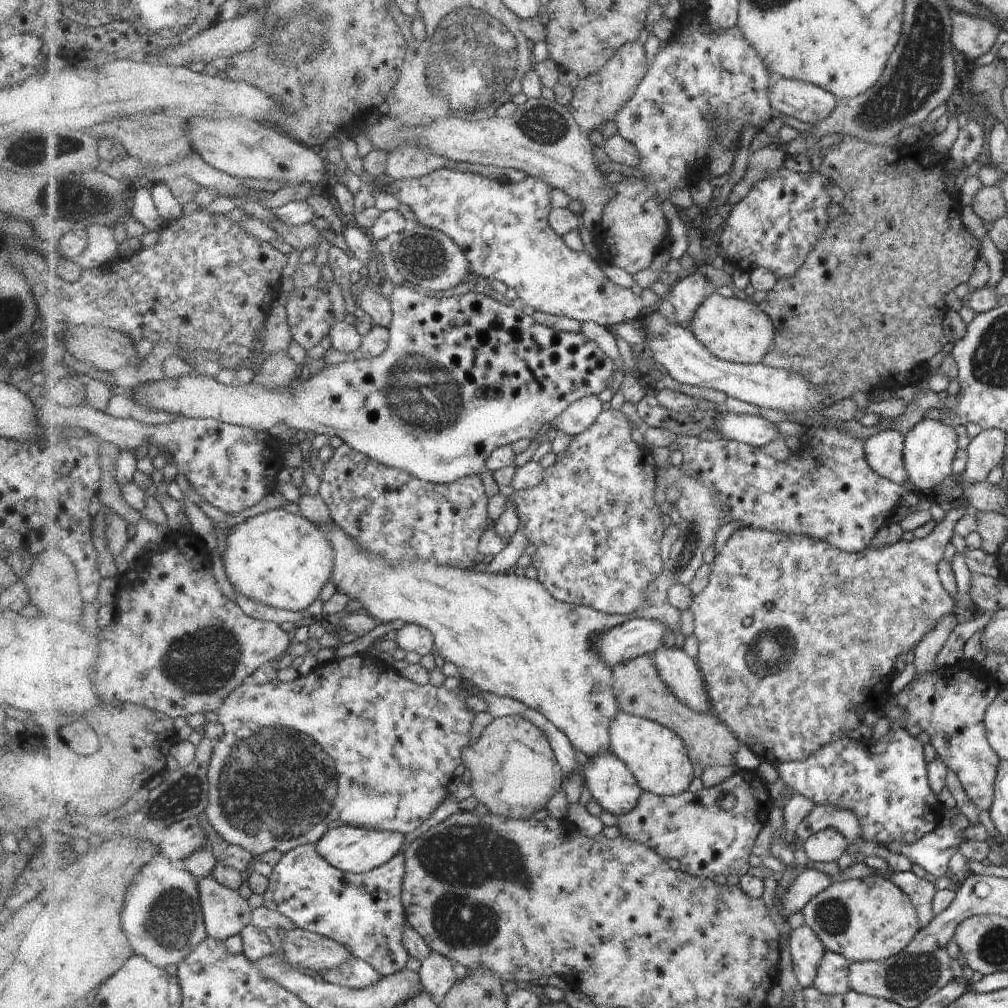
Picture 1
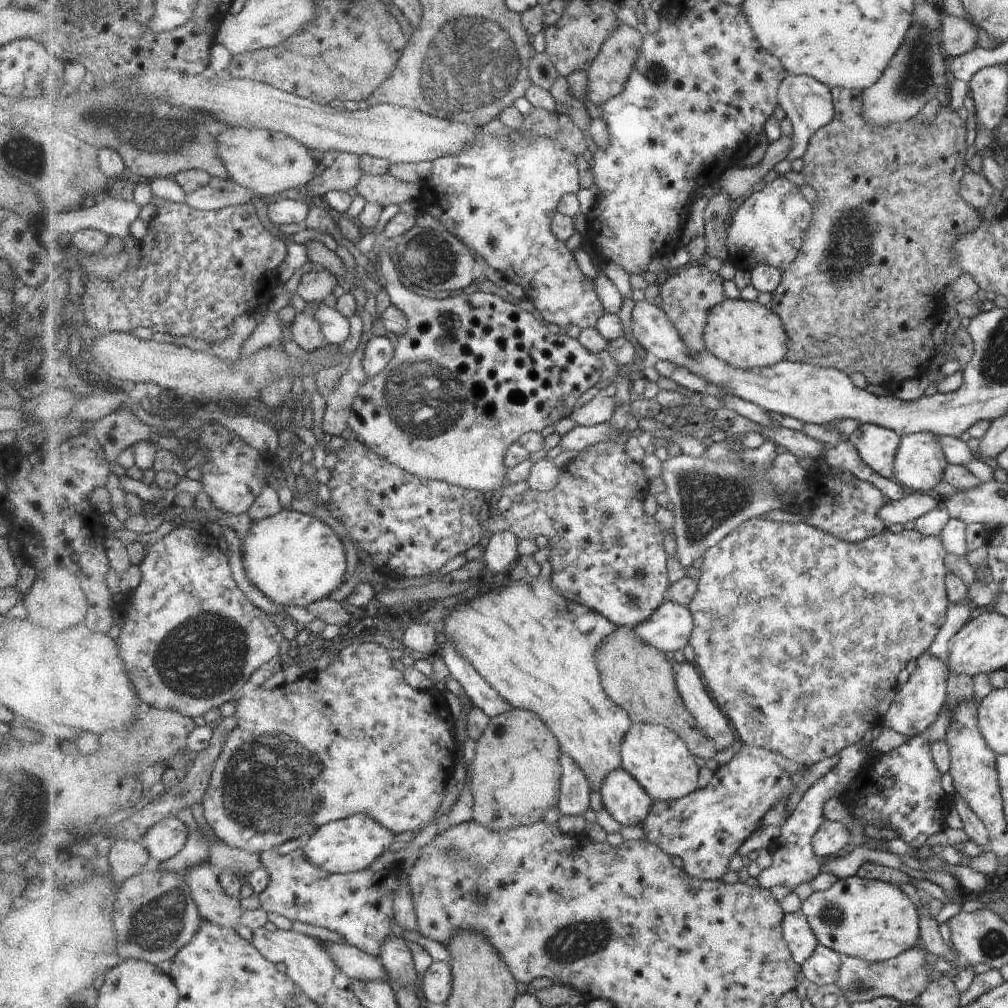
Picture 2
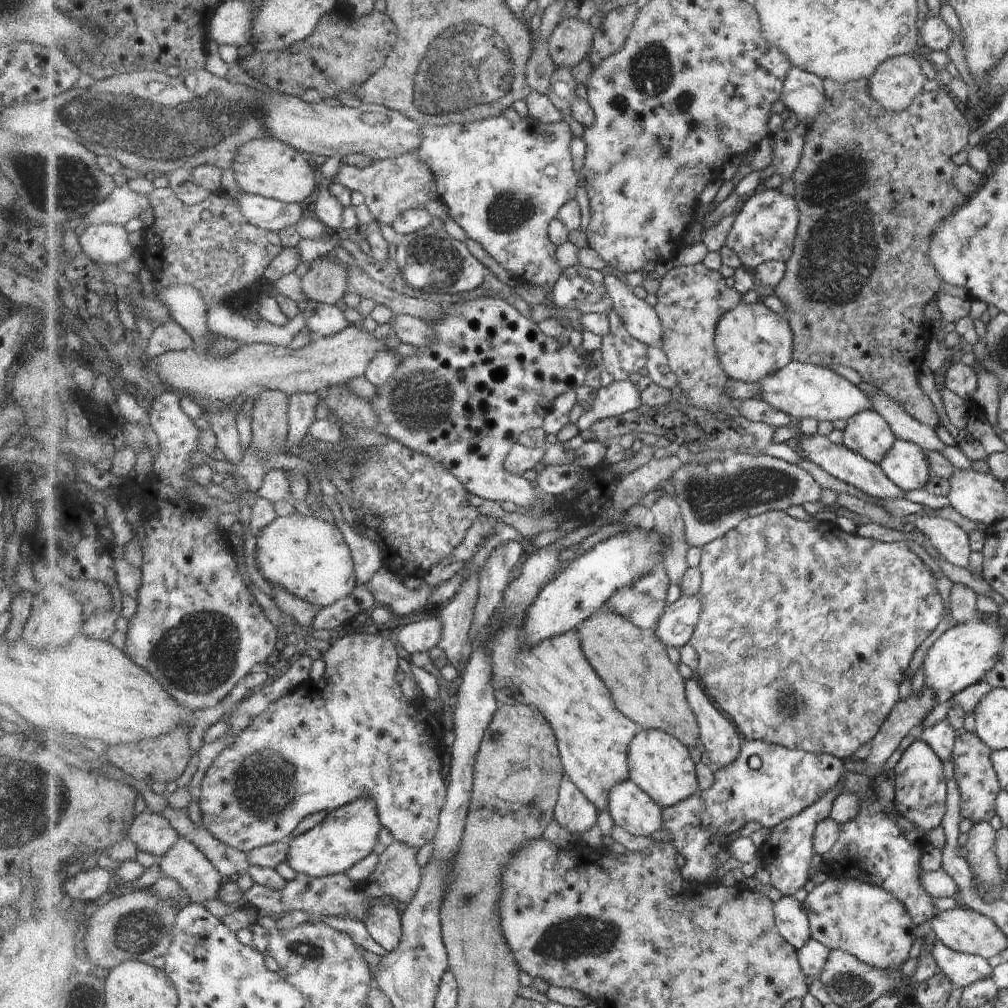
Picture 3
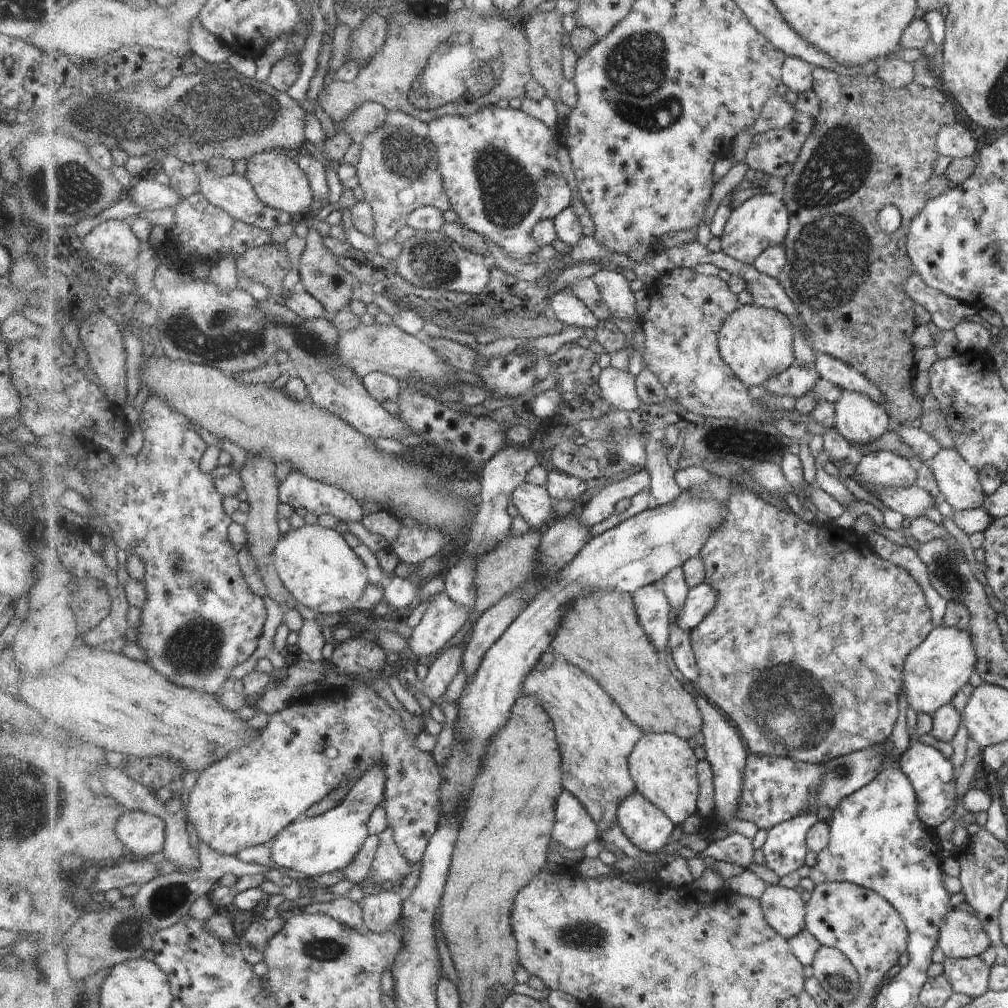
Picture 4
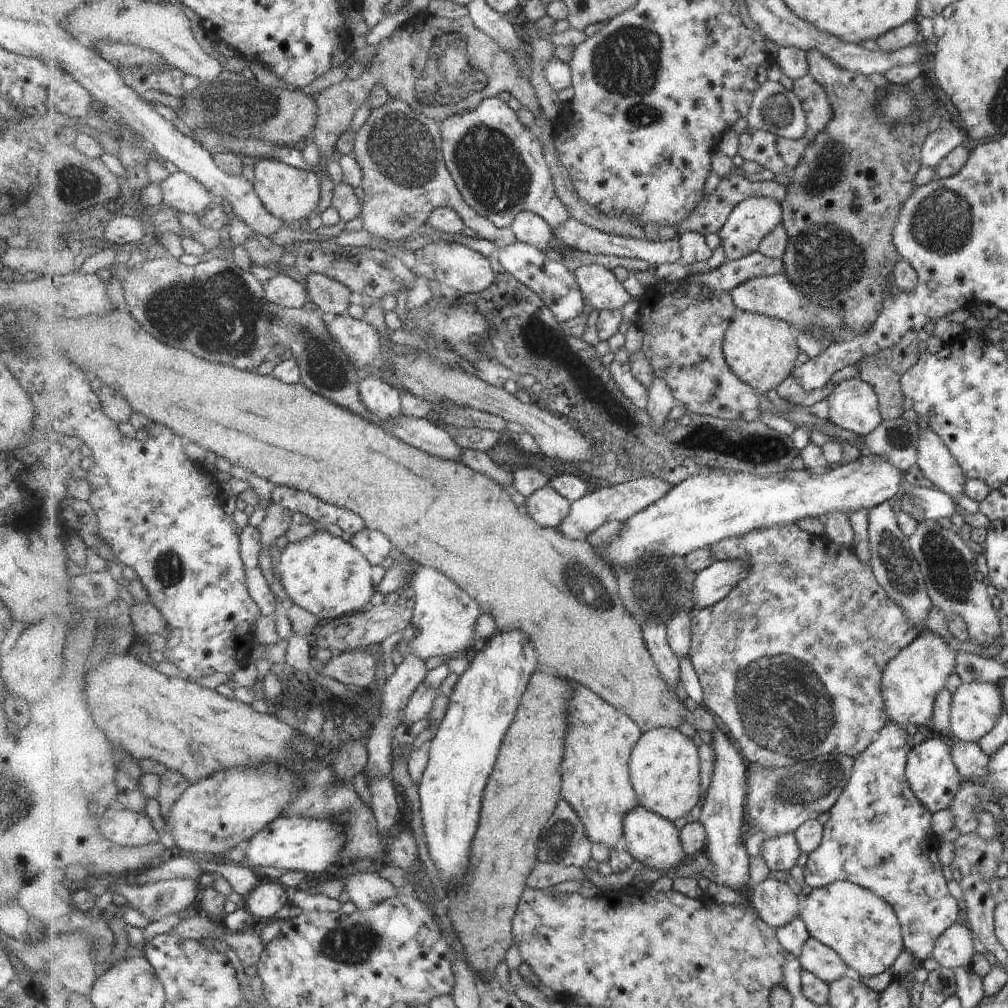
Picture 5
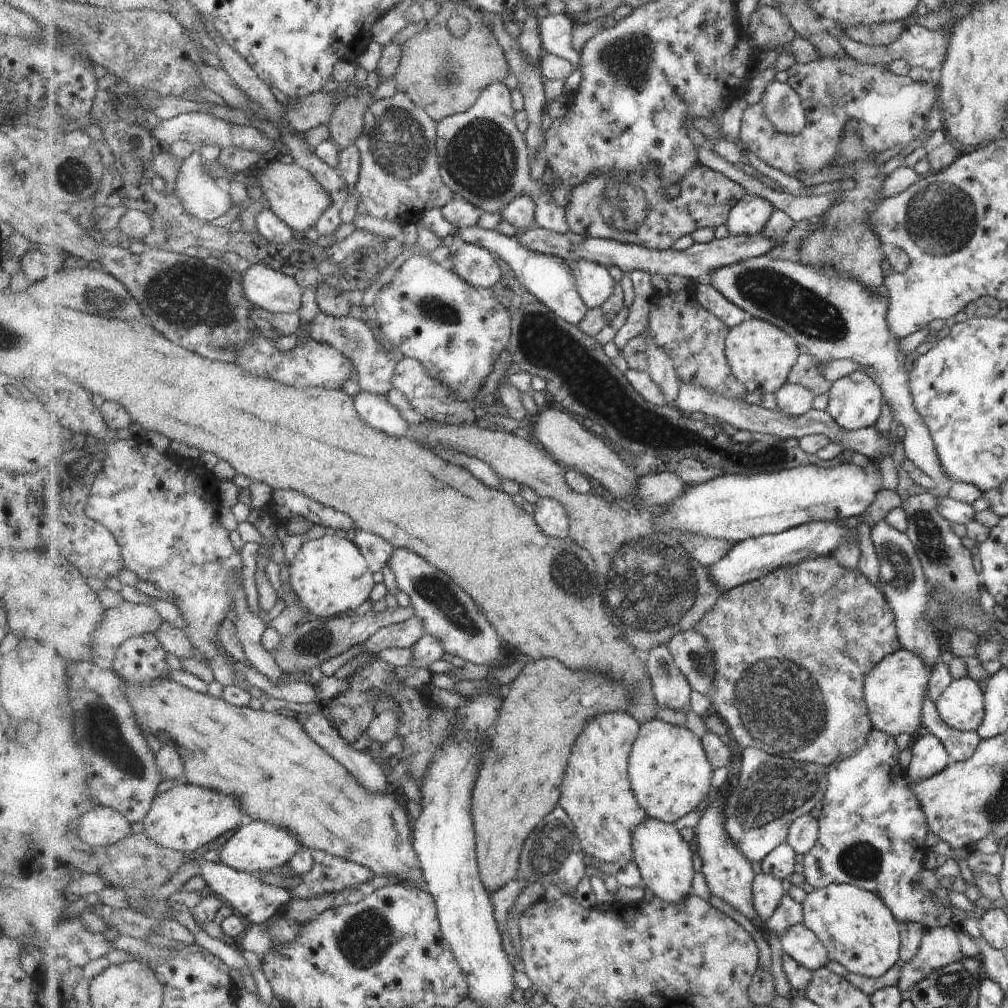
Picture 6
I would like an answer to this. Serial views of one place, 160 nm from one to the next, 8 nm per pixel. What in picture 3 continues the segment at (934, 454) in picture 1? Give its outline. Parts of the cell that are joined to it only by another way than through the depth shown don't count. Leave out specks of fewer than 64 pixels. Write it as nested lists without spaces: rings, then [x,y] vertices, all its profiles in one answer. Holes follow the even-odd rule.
[[[896,439],[877,466],[900,490],[915,490],[925,486],[929,473],[924,449],[915,443]]]

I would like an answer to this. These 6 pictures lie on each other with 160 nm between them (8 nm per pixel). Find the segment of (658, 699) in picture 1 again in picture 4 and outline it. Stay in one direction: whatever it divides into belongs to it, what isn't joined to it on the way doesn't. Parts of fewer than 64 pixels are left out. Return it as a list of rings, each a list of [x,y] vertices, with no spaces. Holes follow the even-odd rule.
[[[596,593],[580,597],[570,607],[551,650],[597,679],[609,696],[644,734],[673,733],[689,740],[702,732],[704,718],[696,698],[665,665],[661,652],[641,626],[632,593]],[[581,618],[581,626],[579,626]]]

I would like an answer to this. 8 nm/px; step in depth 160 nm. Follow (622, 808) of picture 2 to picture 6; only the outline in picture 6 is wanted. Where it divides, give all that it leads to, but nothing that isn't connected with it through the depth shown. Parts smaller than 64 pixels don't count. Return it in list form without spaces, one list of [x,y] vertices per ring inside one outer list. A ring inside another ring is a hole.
[[[648,816],[633,833],[633,850],[634,862],[639,868],[642,885],[647,886],[655,896],[660,896],[671,904],[677,904],[691,895],[695,876],[693,852],[673,823]]]

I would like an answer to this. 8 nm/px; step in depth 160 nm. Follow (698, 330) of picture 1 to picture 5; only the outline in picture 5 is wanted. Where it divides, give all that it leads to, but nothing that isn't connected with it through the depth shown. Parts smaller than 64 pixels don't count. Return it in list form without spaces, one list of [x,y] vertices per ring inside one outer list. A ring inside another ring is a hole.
[[[742,311],[725,333],[724,355],[729,366],[743,382],[749,383],[762,395],[792,376],[799,352],[800,344],[792,326],[787,321],[766,314]]]

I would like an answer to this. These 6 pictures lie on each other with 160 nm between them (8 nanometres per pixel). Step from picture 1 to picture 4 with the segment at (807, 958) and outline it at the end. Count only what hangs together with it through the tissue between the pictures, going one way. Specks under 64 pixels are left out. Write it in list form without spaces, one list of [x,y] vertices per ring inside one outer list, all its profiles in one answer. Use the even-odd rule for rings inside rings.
[[[768,885],[760,898],[768,923],[789,941],[806,928],[805,900],[794,889]]]

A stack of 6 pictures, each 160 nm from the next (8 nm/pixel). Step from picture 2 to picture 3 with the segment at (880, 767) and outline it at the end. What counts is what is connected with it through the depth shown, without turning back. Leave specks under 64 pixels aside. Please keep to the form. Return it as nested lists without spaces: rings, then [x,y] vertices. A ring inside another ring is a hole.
[[[915,738],[905,748],[892,768],[894,810],[899,816],[907,818],[911,824],[914,824],[920,833],[926,833],[931,828],[939,826],[944,813],[946,780],[941,773],[941,764],[942,762],[929,746],[922,740]]]

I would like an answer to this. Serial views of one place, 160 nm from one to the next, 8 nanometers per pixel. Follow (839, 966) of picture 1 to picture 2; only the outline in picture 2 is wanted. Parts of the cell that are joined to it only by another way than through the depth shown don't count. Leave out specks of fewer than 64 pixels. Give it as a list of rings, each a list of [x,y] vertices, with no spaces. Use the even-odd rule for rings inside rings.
[[[819,945],[813,956],[808,958],[808,961],[802,966],[801,977],[806,977],[811,983],[819,986],[835,985],[838,977],[839,965],[841,962],[841,955],[833,949],[827,948],[825,945]]]

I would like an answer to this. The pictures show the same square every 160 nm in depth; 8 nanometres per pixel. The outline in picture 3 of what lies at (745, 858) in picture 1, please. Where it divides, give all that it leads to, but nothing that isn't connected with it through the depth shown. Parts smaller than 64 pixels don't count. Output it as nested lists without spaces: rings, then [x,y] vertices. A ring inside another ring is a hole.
[[[746,740],[733,765],[715,768],[714,785],[710,789],[704,791],[700,788],[691,797],[663,808],[664,825],[661,829],[670,832],[671,842],[686,860],[681,868],[683,878],[694,883],[707,882],[721,866],[717,854],[733,842],[735,832],[749,822],[759,822],[772,829],[802,813],[836,786],[843,770],[842,759],[829,753],[810,753],[770,742]],[[751,756],[760,758],[760,768],[749,766]]]

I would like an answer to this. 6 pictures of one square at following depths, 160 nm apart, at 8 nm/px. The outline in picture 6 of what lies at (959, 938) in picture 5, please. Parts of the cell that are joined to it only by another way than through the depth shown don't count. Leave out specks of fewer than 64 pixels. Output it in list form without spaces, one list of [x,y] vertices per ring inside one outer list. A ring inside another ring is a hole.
[[[945,926],[927,930],[921,935],[917,954],[899,966],[900,976],[896,987],[899,992],[910,990],[933,970],[961,962],[963,958],[954,928]]]

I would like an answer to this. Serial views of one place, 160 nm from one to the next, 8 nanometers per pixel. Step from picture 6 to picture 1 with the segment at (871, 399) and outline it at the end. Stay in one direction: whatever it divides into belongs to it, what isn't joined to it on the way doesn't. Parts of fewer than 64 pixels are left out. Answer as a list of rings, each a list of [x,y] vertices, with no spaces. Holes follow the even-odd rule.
[[[894,430],[877,432],[863,440],[864,457],[881,478],[908,486],[908,476],[902,461],[904,436]]]

